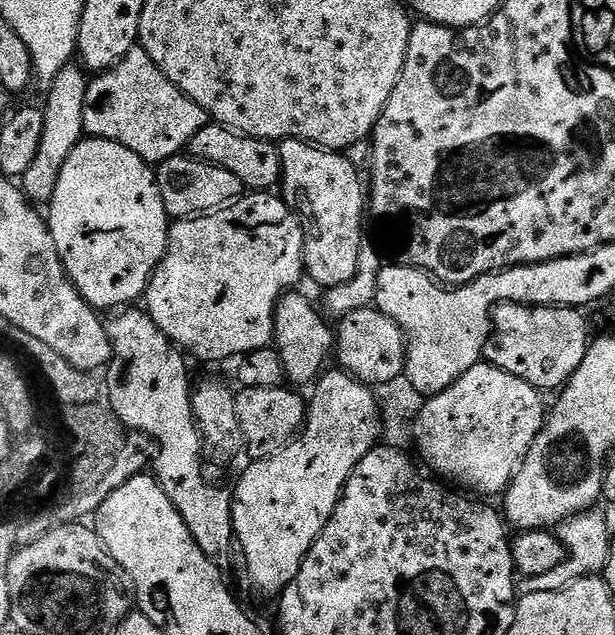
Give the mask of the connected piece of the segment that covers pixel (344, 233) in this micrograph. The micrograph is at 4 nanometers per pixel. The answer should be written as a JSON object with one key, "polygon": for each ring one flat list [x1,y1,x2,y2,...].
{"polygon":[[290,139,280,142,279,148,281,150,281,184,279,186,280,196,283,198,286,205,298,214,301,219,301,226,305,232,305,271,308,280,313,280,315,284,322,285,322,290,328,291,339,287,339,283,347,283,347,279,351,279,357,273,359,267,359,255,363,248,363,242,361,242,361,224,367,221,367,193,363,188,363,177,357,174,357,169,351,162,345,158,340,152,332,149,323,149,316,145,310,145,307,141,298,141,296,139]]}

